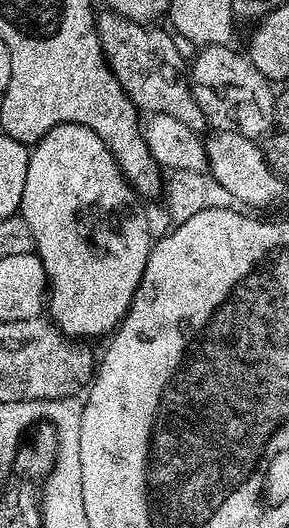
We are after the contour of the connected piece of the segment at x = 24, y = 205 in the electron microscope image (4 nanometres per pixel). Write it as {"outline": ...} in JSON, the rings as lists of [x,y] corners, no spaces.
{"outline":[[[64,123],[55,125],[51,133],[32,144],[19,214],[31,225],[35,254],[43,261],[48,318],[64,335],[78,341],[93,341],[96,335],[108,336],[121,326],[143,277],[151,246],[148,210],[141,203],[142,196],[125,179],[99,133],[78,123]]]}

